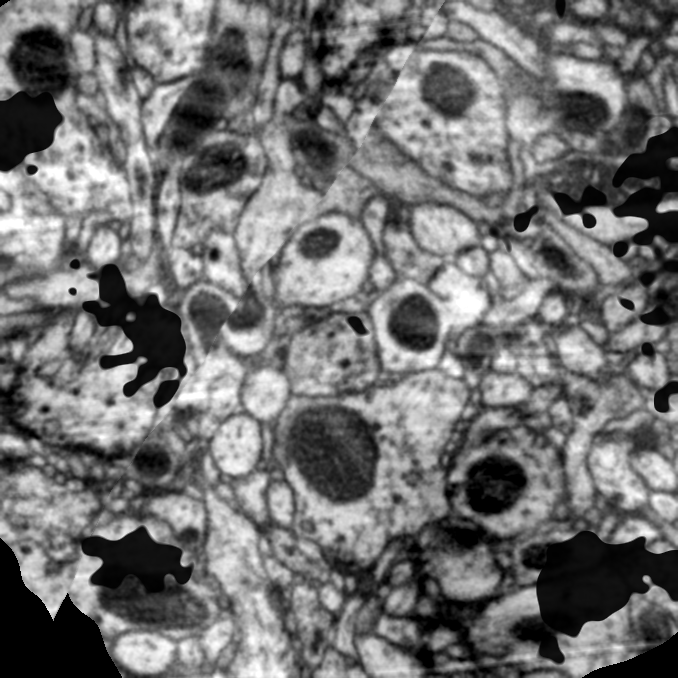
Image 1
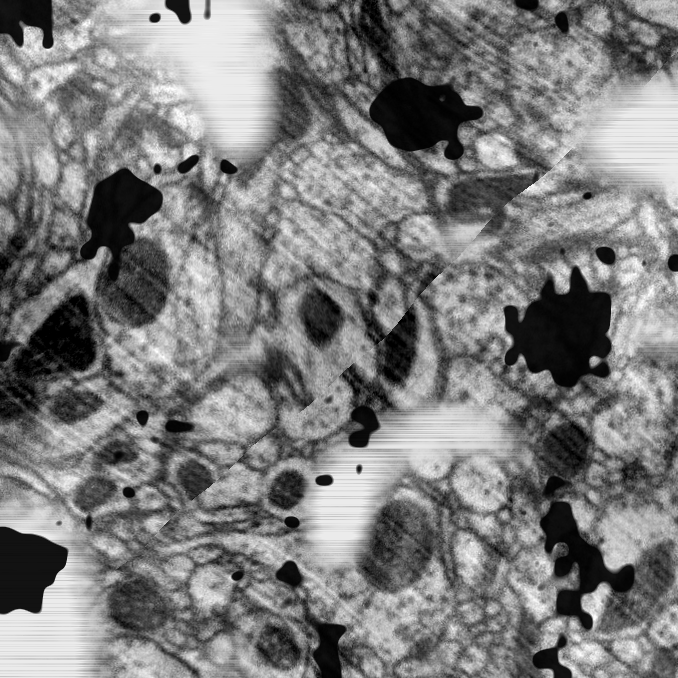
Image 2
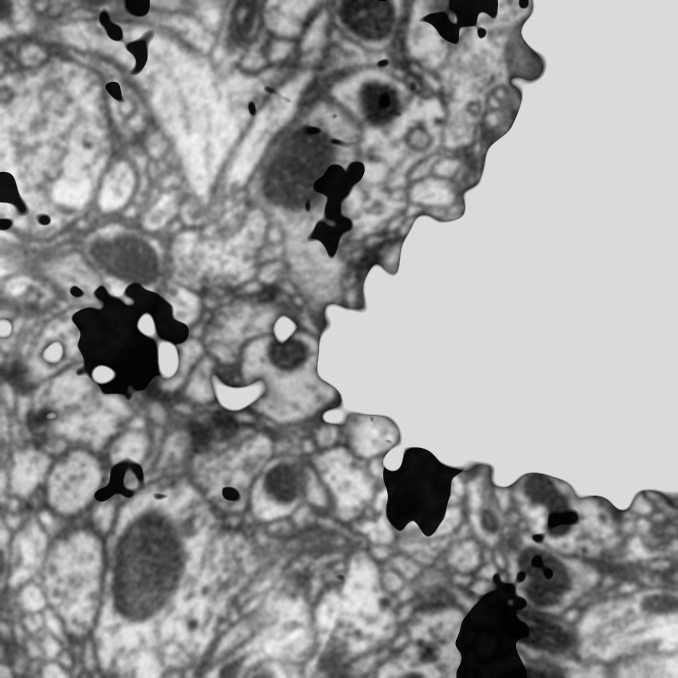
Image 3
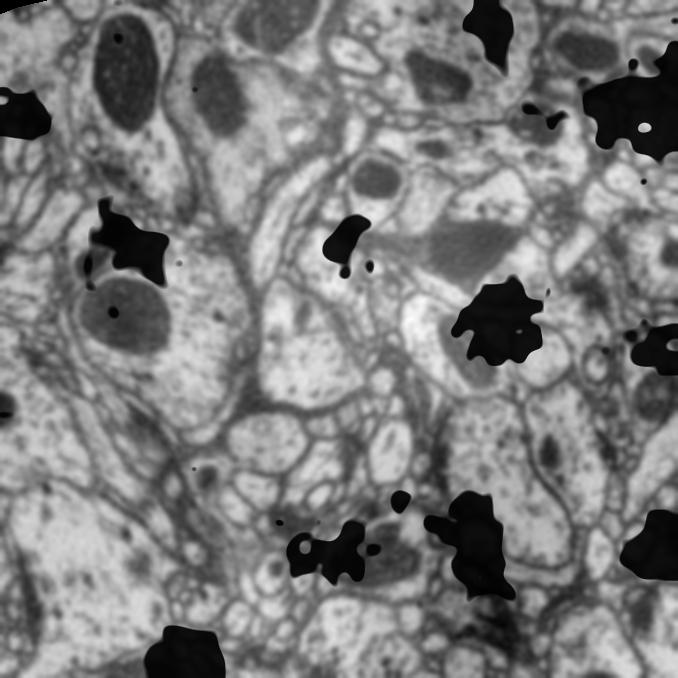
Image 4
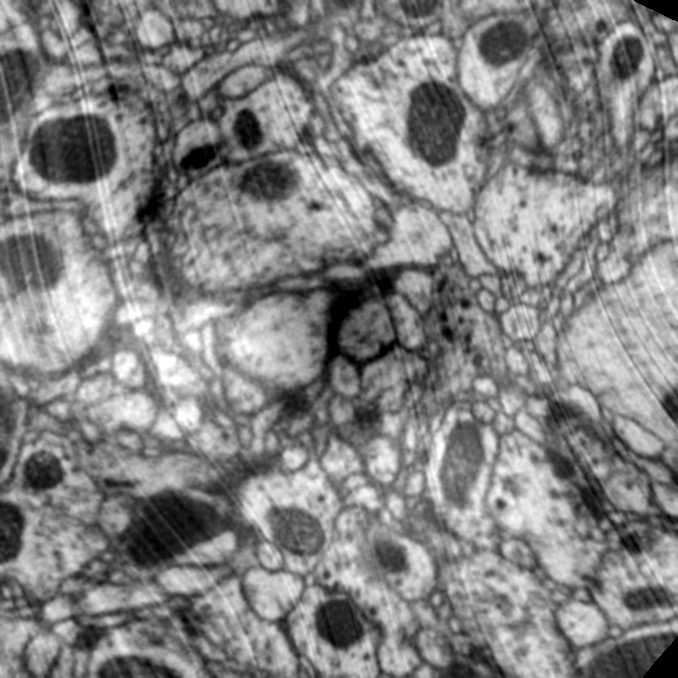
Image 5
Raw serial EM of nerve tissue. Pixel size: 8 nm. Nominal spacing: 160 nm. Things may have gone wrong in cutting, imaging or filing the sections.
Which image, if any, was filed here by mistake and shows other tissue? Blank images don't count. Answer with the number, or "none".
none

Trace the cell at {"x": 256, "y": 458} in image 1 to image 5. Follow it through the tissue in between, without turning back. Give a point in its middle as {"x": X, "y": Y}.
{"x": 272, "y": 595}

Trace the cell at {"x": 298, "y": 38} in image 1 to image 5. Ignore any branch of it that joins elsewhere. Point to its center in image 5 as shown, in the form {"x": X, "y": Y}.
{"x": 239, "y": 83}

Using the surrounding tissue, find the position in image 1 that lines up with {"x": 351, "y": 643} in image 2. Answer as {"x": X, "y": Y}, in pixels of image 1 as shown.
{"x": 408, "y": 531}

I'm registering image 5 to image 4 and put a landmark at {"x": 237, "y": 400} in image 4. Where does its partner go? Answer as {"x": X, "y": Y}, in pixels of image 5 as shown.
{"x": 329, "y": 280}

